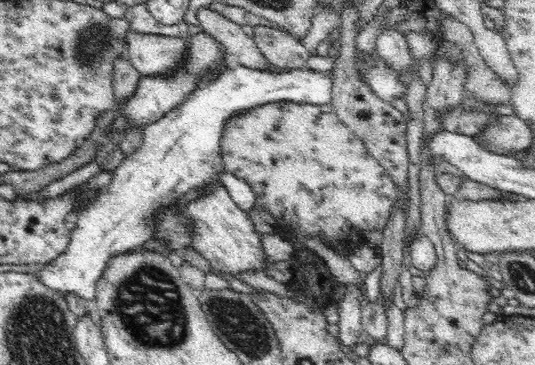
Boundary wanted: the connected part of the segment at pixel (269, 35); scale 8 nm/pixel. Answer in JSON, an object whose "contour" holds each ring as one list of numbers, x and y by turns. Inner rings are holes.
{"contour":[[267,26,255,27,254,30,254,41,273,66,285,71,309,69,307,62,313,52,305,48,298,37]]}

